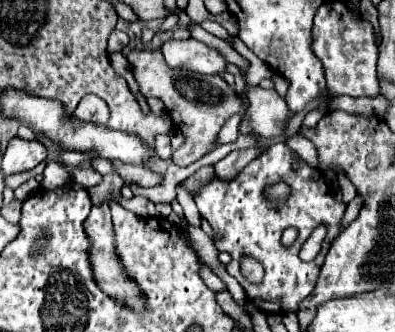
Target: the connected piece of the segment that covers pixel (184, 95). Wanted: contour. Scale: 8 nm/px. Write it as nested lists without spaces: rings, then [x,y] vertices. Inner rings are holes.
[[[131,51],[127,55],[135,81],[141,87],[143,97],[159,97],[173,123],[177,119],[177,127],[185,133],[185,143],[181,149],[173,153],[175,165],[189,165],[201,159],[205,153],[217,147],[217,137],[225,121],[233,115],[247,115],[249,105],[245,103],[245,95],[237,95],[231,85],[221,75],[201,75],[189,73],[185,69],[169,69],[161,57],[161,51]]]

